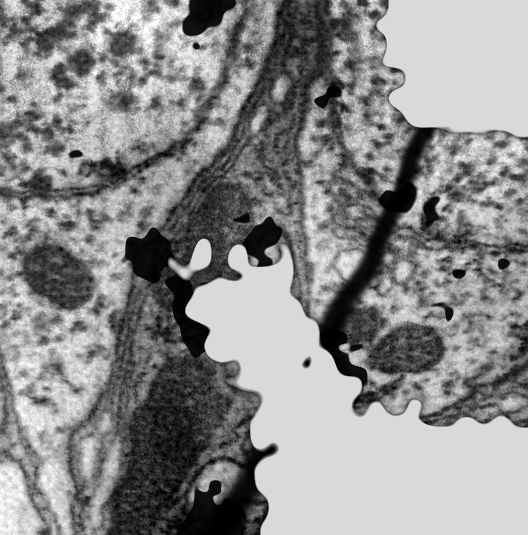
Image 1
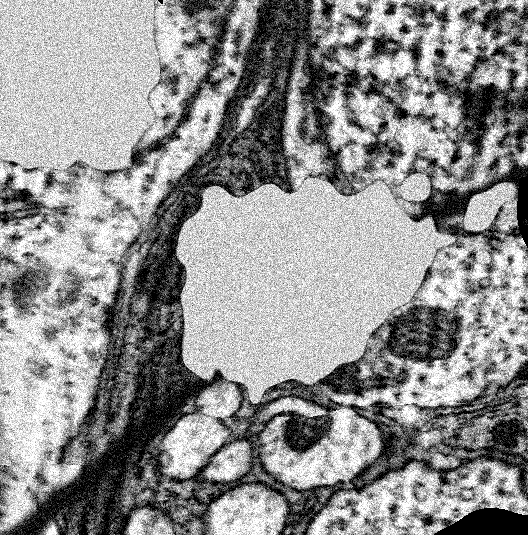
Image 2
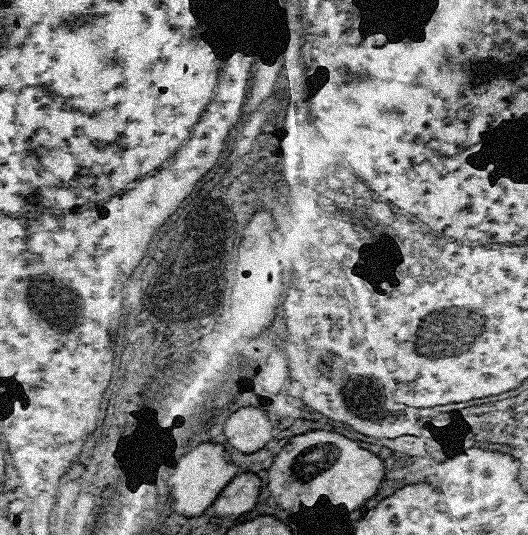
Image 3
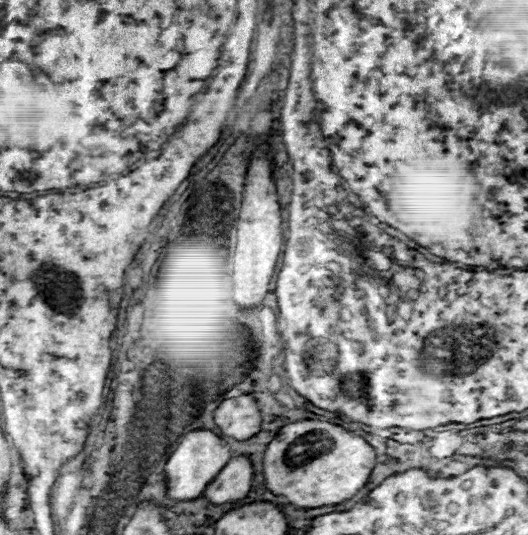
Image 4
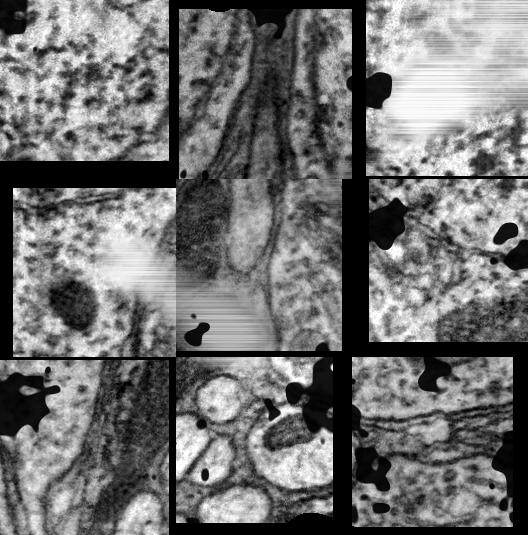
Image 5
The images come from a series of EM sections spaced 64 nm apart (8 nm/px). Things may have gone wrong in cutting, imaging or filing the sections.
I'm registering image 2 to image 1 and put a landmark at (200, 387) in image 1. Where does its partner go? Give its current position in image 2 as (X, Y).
(181, 382)

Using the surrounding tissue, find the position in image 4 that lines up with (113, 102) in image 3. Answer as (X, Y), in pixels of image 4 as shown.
(113, 80)

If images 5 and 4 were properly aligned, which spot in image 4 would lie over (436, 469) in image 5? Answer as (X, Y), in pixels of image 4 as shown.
(452, 478)

